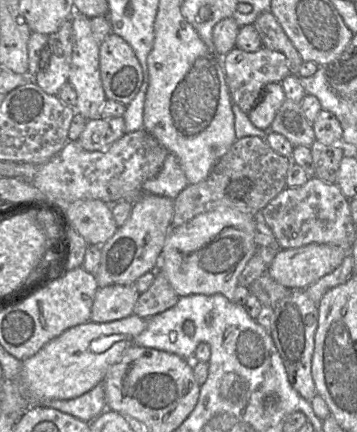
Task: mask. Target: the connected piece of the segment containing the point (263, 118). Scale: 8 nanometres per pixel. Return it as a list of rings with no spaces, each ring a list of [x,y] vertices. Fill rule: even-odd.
[[[281,83],[267,84],[255,99],[256,106],[248,113],[250,121],[257,128],[269,131],[277,111],[285,100]]]

